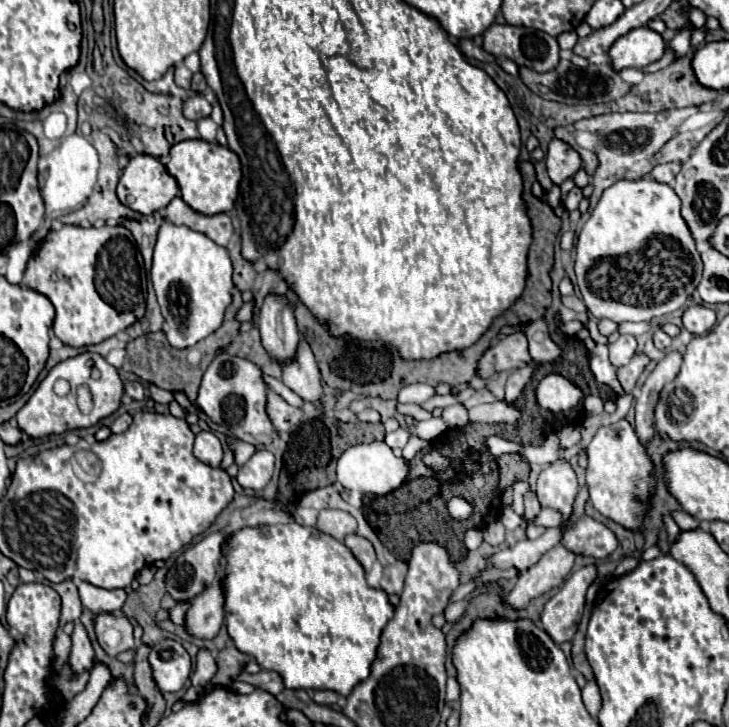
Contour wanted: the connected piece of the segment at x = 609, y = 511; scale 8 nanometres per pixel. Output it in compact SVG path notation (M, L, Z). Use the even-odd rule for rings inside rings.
M620 419L608 427L600 427L588 449L588 467L586 467L586 487L590 493L592 505L612 521L620 523L626 529L640 529L642 515L648 507L648 499L654 489L652 461L648 451L636 439L634 427Z

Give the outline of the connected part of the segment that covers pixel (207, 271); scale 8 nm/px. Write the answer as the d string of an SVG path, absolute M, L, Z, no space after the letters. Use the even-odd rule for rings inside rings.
M164 221L158 229L150 275L172 347L190 347L220 327L224 311L232 301L232 263L224 247L186 225Z

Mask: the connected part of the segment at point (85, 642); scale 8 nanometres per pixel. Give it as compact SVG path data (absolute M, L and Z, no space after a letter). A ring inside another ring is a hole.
M80 621L74 623L74 631L70 635L72 639L72 649L70 649L70 669L74 675L80 675L82 671L90 671L94 665L94 649L90 645L88 633Z

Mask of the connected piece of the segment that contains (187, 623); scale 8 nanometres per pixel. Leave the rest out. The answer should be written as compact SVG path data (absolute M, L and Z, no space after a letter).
M220 585L204 589L184 615L184 631L196 639L214 639L224 625L224 593Z

